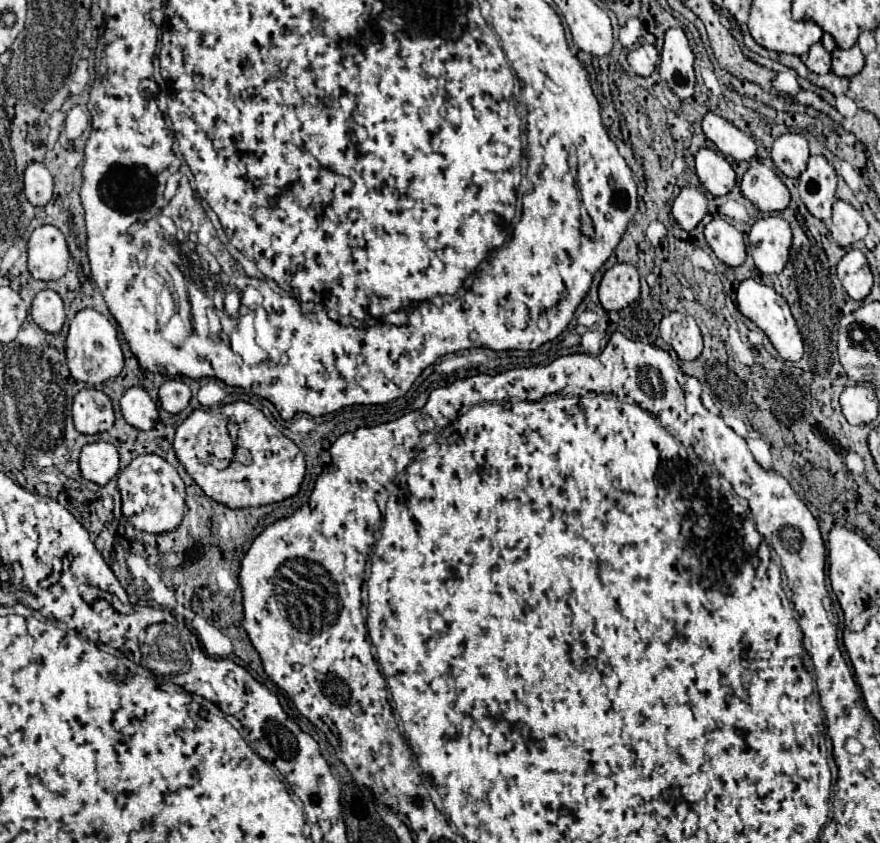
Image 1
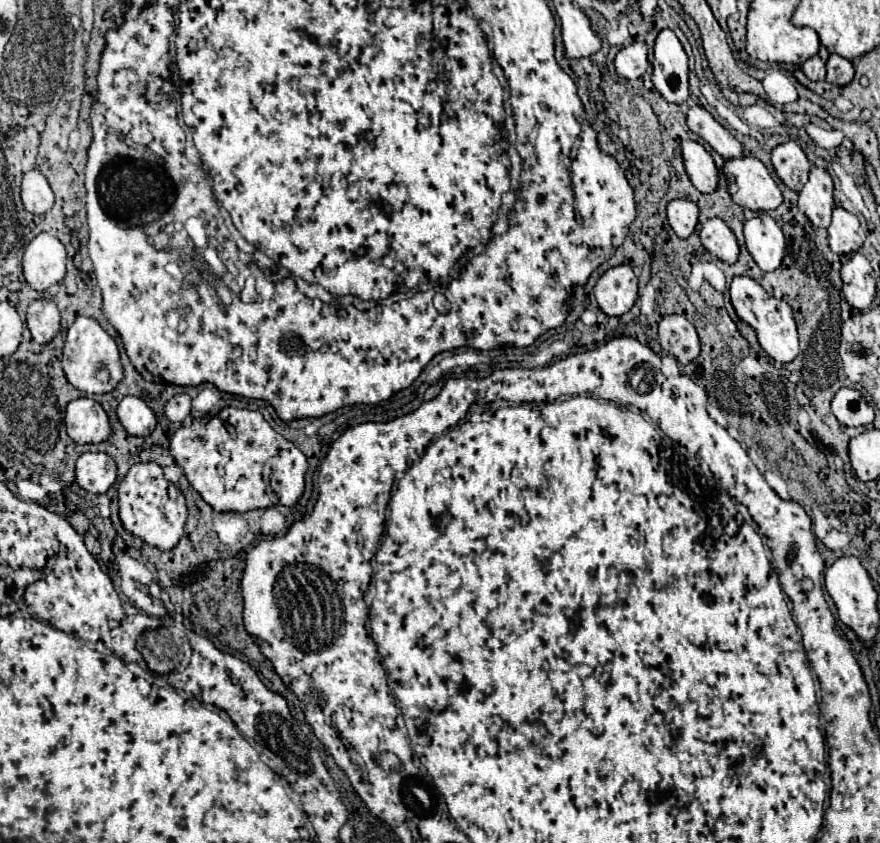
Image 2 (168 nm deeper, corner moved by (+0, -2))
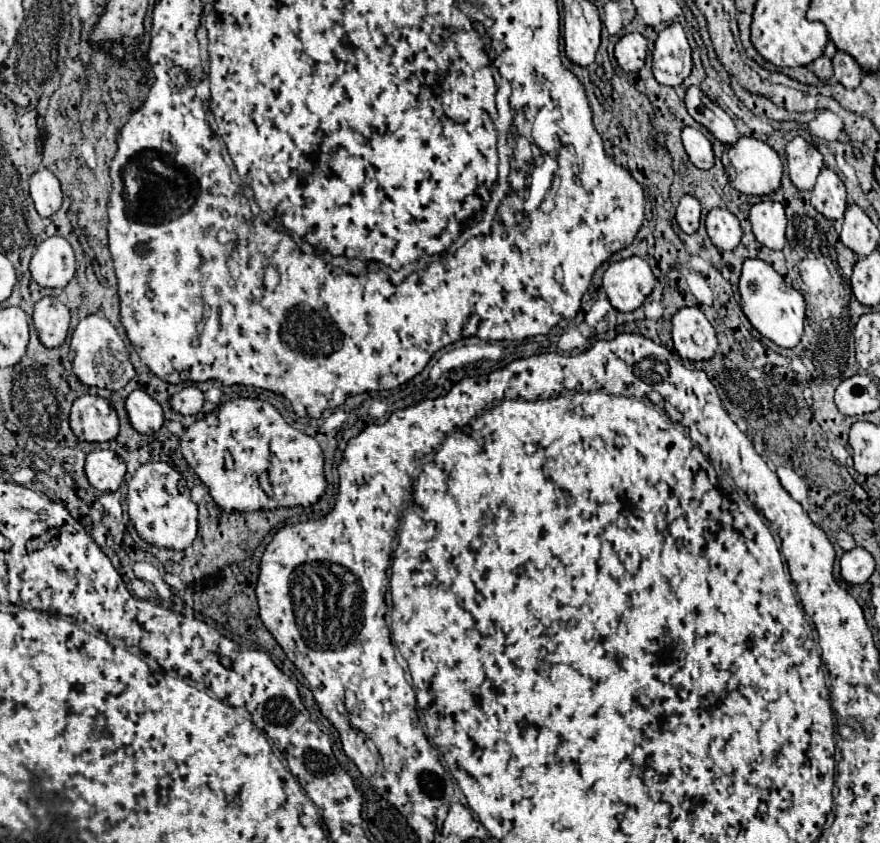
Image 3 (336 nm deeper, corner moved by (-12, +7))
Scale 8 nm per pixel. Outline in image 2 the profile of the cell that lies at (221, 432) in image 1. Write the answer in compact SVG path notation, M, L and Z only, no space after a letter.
M224 408L210 422L202 426L182 426L170 440L170 454L184 470L190 486L210 504L216 512L248 512L256 508L268 508L274 504L294 506L304 494L304 476L308 470L306 456L284 436L280 436L262 416L262 412L246 408Z

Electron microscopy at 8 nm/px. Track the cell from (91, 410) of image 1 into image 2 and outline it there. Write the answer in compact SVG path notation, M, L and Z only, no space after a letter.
M84 396L72 400L64 414L66 432L76 444L98 444L110 436L110 422L102 406Z

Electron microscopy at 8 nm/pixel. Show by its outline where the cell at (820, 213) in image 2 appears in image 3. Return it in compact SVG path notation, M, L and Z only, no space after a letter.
M824 167L818 175L818 181L812 189L812 205L826 219L842 219L846 209L846 187L842 179L828 167Z

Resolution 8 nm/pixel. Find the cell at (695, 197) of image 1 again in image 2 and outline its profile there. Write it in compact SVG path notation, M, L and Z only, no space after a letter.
M672 200L668 204L668 222L678 238L688 238L698 224L698 206L690 200Z

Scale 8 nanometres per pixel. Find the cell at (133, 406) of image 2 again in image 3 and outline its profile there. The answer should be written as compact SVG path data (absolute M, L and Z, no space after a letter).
M136 389L128 395L126 411L128 411L132 427L144 435L156 433L164 423L164 411L162 411L160 403L154 401L142 389Z

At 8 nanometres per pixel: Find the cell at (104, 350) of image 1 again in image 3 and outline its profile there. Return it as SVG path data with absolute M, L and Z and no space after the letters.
M98 313L80 319L70 341L70 361L74 375L88 387L100 387L108 391L122 389L136 373L130 363L130 353L114 325Z

